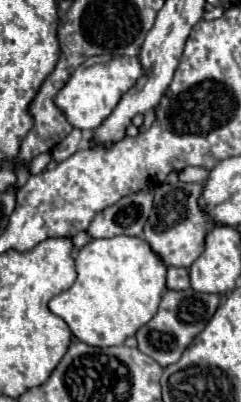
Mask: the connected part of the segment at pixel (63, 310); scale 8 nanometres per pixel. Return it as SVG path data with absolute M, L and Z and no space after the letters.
M114 236L106 240L90 240L76 252L76 282L50 300L50 310L60 316L72 330L72 334L90 346L118 346L128 336L134 336L138 328L154 318L162 292L166 292L166 264L140 236Z

